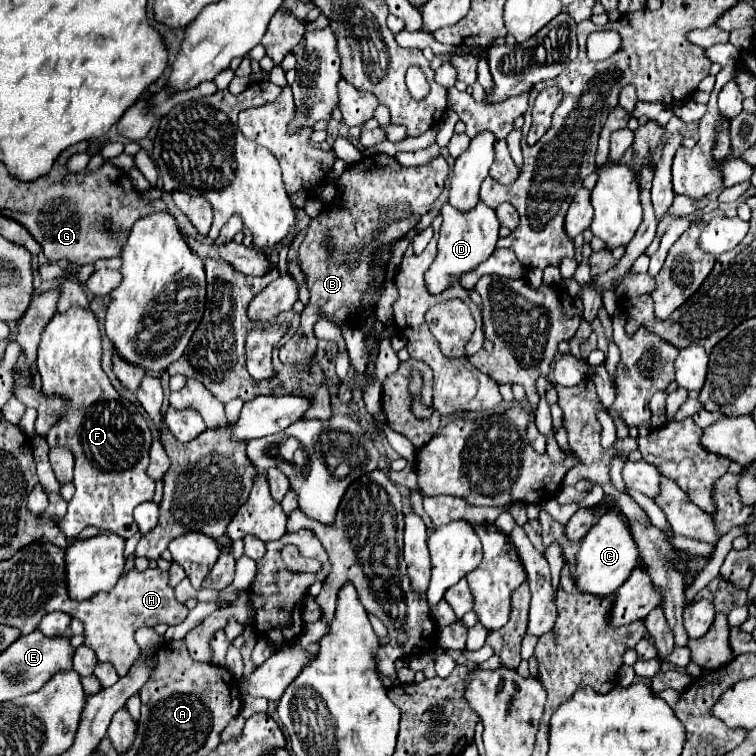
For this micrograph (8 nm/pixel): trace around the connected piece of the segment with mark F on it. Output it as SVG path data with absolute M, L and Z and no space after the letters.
M74 305L64 313L56 313L52 321L48 321L48 325L44 327L36 359L42 387L46 395L62 395L68 401L66 415L60 419L58 425L50 429L46 441L50 447L56 445L70 447L76 457L74 481L72 481L76 493L68 503L68 513L56 523L60 525L66 539L78 537L78 533L88 525L94 525L106 533L116 533L122 539L128 539L138 531L132 511L136 509L138 501L150 501L154 495L154 479L146 475L148 451L152 443L150 427L144 419L144 413L134 403L122 399L120 393L112 387L110 379L100 367L100 357L102 357L102 347L100 347L98 319L90 309L80 309Z

